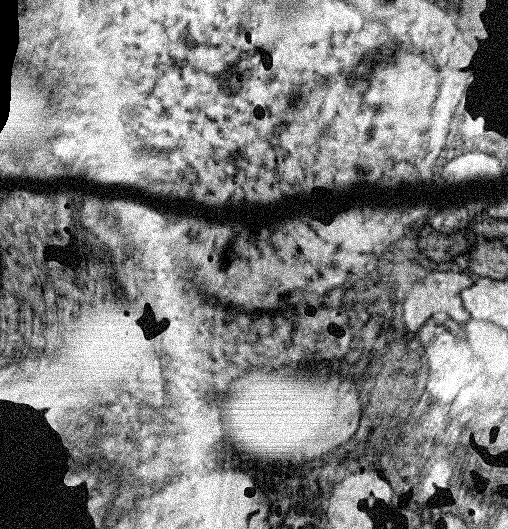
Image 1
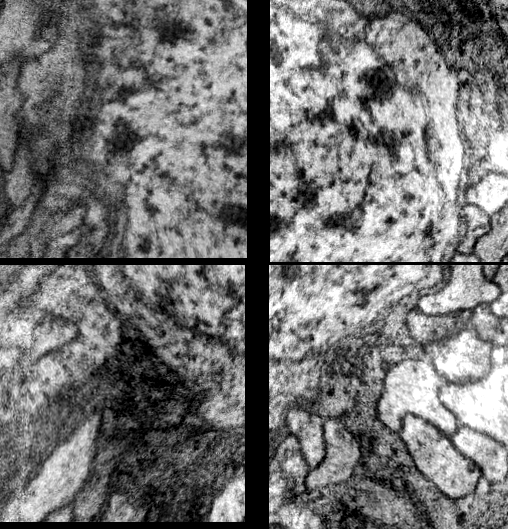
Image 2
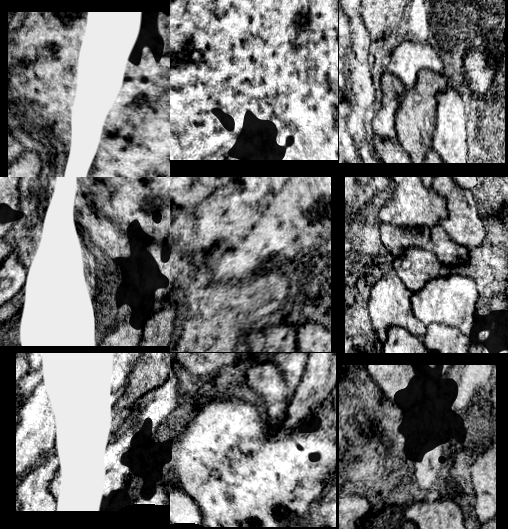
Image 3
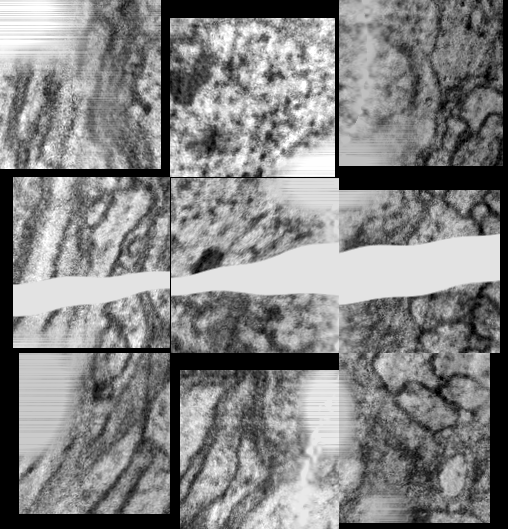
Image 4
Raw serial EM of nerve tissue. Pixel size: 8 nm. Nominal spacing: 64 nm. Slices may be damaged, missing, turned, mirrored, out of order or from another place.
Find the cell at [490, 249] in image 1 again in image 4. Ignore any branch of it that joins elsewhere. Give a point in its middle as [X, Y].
[447, 342]

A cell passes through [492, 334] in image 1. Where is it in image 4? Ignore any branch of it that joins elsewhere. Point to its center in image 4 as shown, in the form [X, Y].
[468, 394]

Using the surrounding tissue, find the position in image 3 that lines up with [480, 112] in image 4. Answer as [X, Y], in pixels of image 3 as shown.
[410, 64]

